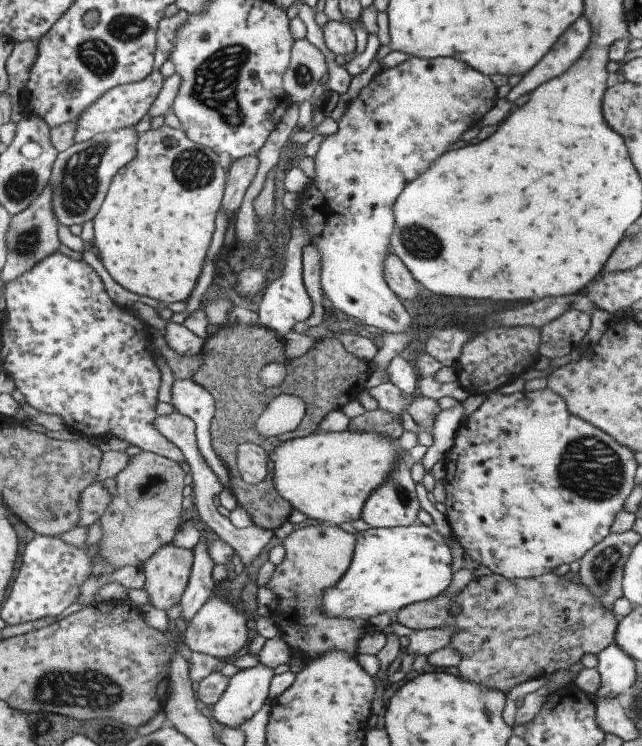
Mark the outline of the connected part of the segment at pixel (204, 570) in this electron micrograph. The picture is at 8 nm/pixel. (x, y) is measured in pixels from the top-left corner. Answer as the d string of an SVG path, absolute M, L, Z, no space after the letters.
M201 538L192 548L194 550L194 569L190 578L190 584L182 598L182 618L190 623L199 609L209 600L215 588L213 580L213 566L215 560L211 558L211 541Z

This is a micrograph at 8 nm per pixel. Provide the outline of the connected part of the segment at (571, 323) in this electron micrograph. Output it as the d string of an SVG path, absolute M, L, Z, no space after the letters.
M569 309L563 316L547 323L541 328L540 354L555 359L577 350L579 342L589 330L590 322L590 316L583 311Z

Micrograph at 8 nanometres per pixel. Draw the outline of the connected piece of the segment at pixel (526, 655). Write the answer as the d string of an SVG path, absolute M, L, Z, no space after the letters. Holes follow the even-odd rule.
M493 572L491 576L474 578L457 596L440 594L437 598L410 604L394 614L393 618L410 629L443 628L447 624L455 626L457 634L453 636L450 646L459 650L463 656L458 666L460 676L467 682L479 682L481 686L497 688L505 694L527 680L547 678L557 671L571 668L575 662L579 662L583 653L601 653L614 642L615 630L621 619L595 602L593 594L581 586L577 579L570 581L569 578L563 578L563 575L551 573L535 578L509 580ZM453 602L461 606L459 614L453 614Z

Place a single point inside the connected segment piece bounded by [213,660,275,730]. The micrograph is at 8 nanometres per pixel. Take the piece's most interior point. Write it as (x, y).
(248, 689)

